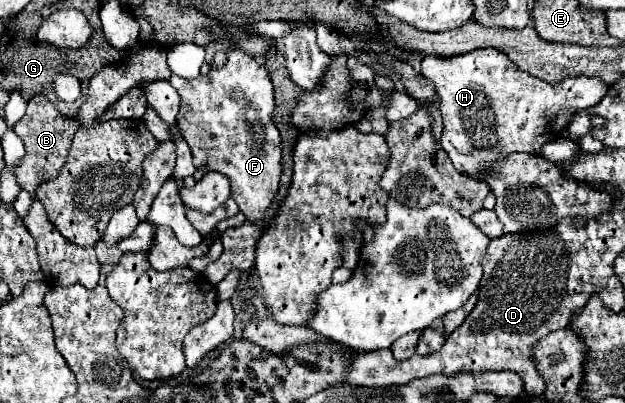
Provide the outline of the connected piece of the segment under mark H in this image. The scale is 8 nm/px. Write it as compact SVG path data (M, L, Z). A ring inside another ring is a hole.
M479 48L451 58L425 56L421 62L421 70L425 78L435 82L435 90L439 96L439 110L445 124L441 136L443 150L459 172L469 174L477 180L483 178L483 166L489 166L489 162L505 158L513 152L539 152L545 142L557 140L561 136L561 130L569 124L569 116L595 106L609 88L603 80L591 76L571 76L557 84L547 84L539 78L523 74L503 52L495 48Z

